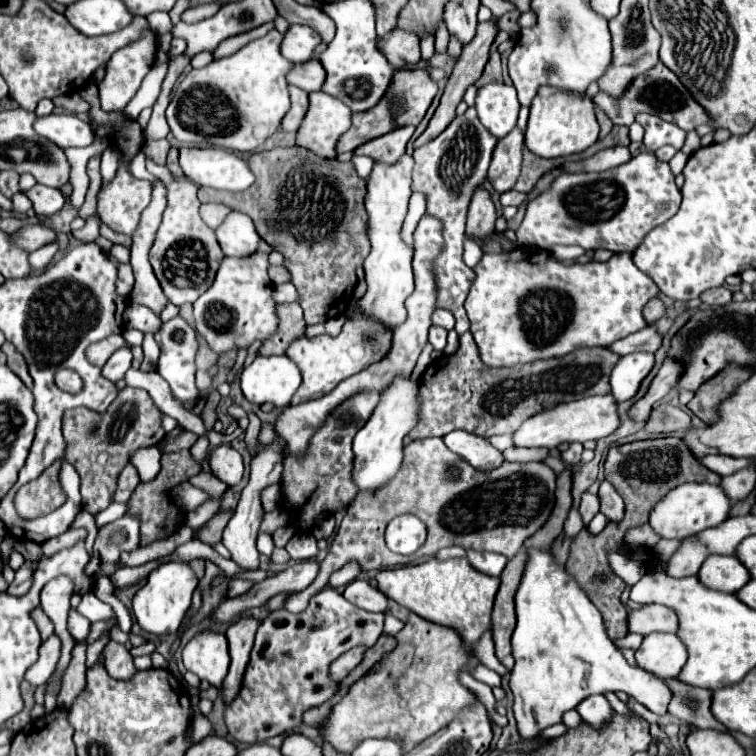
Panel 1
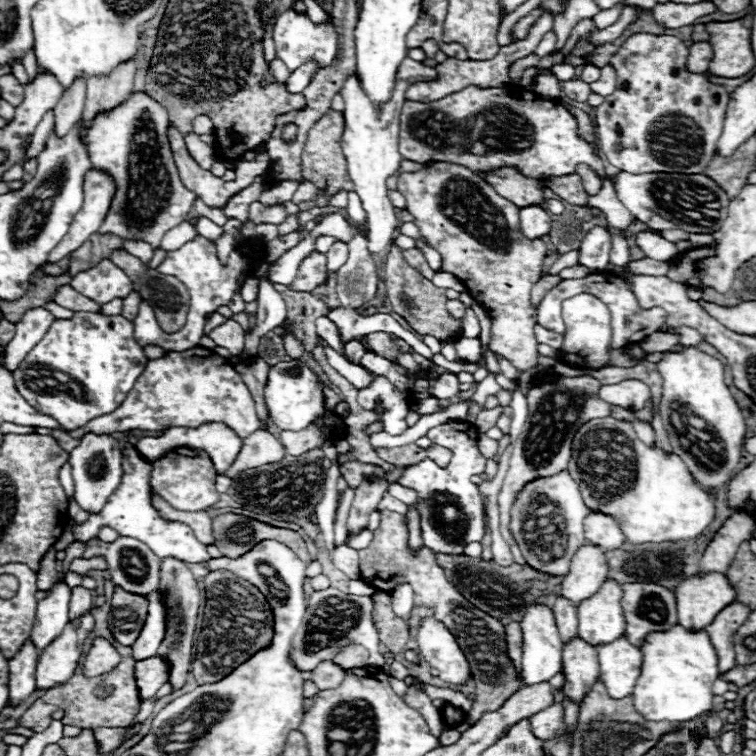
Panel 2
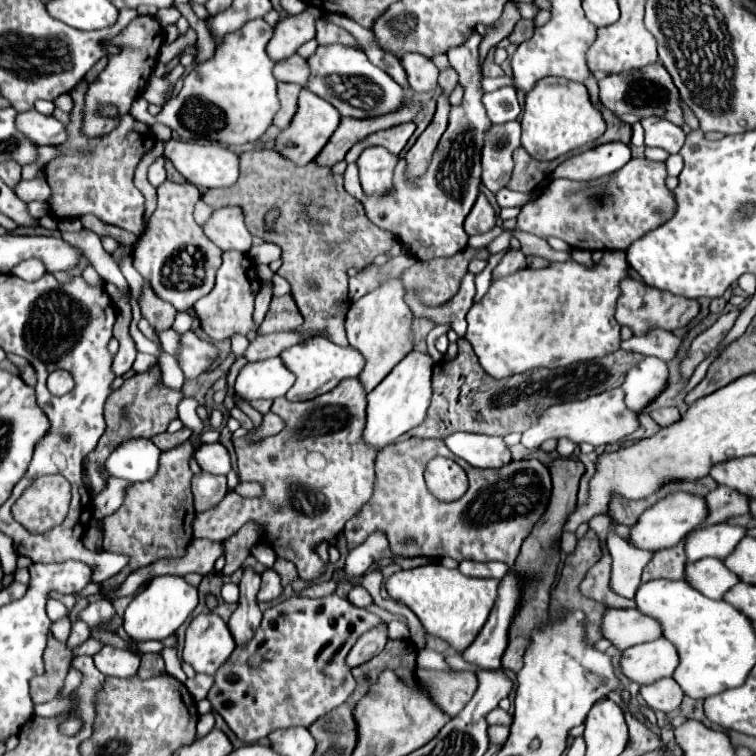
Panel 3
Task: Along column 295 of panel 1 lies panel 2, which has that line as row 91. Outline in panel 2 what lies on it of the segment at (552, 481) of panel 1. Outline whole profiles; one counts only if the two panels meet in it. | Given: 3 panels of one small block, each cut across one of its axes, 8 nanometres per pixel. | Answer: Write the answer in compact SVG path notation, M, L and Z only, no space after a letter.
M608 64L608 66L602 68L602 76L600 76L600 80L594 84L592 90L594 90L596 94L600 94L600 96L608 96L608 94L614 92L614 88L616 88L616 70Z

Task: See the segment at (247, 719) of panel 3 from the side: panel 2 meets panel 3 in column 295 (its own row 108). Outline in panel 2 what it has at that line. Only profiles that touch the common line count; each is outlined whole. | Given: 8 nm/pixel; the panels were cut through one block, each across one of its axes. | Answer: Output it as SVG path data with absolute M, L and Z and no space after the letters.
M634 34L620 50L612 56L610 64L616 68L616 90L606 96L606 100L596 108L596 136L598 150L608 158L612 166L630 174L702 174L714 156L716 142L722 134L722 122L726 106L730 102L730 92L712 84L706 74L696 74L686 70L688 46L676 36L652 36Z

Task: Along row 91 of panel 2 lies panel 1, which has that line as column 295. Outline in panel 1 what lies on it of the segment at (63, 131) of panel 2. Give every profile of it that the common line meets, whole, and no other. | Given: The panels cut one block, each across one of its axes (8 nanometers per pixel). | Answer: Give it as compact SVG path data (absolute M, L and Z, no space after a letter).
M310 60L304 64L296 64L286 78L288 84L294 84L306 92L316 92L322 90L322 84L326 80L326 70L318 60Z

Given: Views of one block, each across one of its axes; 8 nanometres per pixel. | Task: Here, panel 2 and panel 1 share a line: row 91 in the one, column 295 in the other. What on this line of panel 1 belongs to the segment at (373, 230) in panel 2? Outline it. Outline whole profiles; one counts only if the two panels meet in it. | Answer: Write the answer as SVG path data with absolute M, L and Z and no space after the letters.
M352 298L350 310L354 312L354 318L360 318L360 324L354 320L348 320L342 326L342 332L338 336L328 336L328 334L320 334L314 338L298 338L290 344L290 348L286 350L286 356L298 364L300 372L302 372L302 386L298 388L298 392L292 398L292 406L320 398L324 394L328 394L332 388L338 386L338 382L342 382L344 378L350 378L354 374L358 374L360 370L364 370L366 366L380 362L392 346L392 330L382 326L378 320L374 320L372 316L366 316L360 308L358 308L360 298Z

